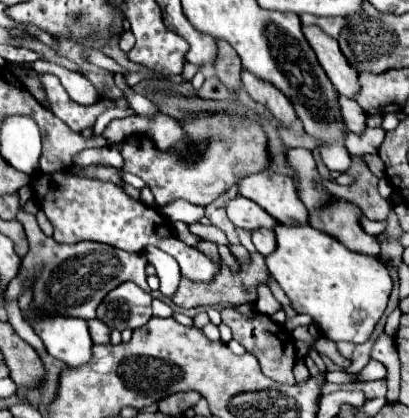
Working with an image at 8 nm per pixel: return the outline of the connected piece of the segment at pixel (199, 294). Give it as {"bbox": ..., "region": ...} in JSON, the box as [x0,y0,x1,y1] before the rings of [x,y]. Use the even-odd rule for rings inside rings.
{"bbox":[170,241,270,309],"region":[[[200,241],[196,245],[196,249],[200,249],[202,253],[206,253],[214,263],[220,265],[220,271],[216,273],[216,277],[208,283],[202,283],[202,281],[190,281],[186,277],[180,279],[180,285],[176,289],[176,293],[170,297],[174,305],[182,307],[182,309],[192,309],[192,307],[200,307],[200,305],[222,305],[222,307],[234,307],[234,305],[244,305],[244,303],[256,303],[258,301],[258,293],[256,293],[256,287],[260,283],[268,285],[268,279],[270,279],[270,273],[266,269],[266,263],[264,263],[264,255],[260,253],[250,253],[250,261],[248,263],[238,263],[240,265],[240,271],[234,273],[228,265],[224,265],[220,253],[218,253],[218,245],[212,243],[212,241]]]}

